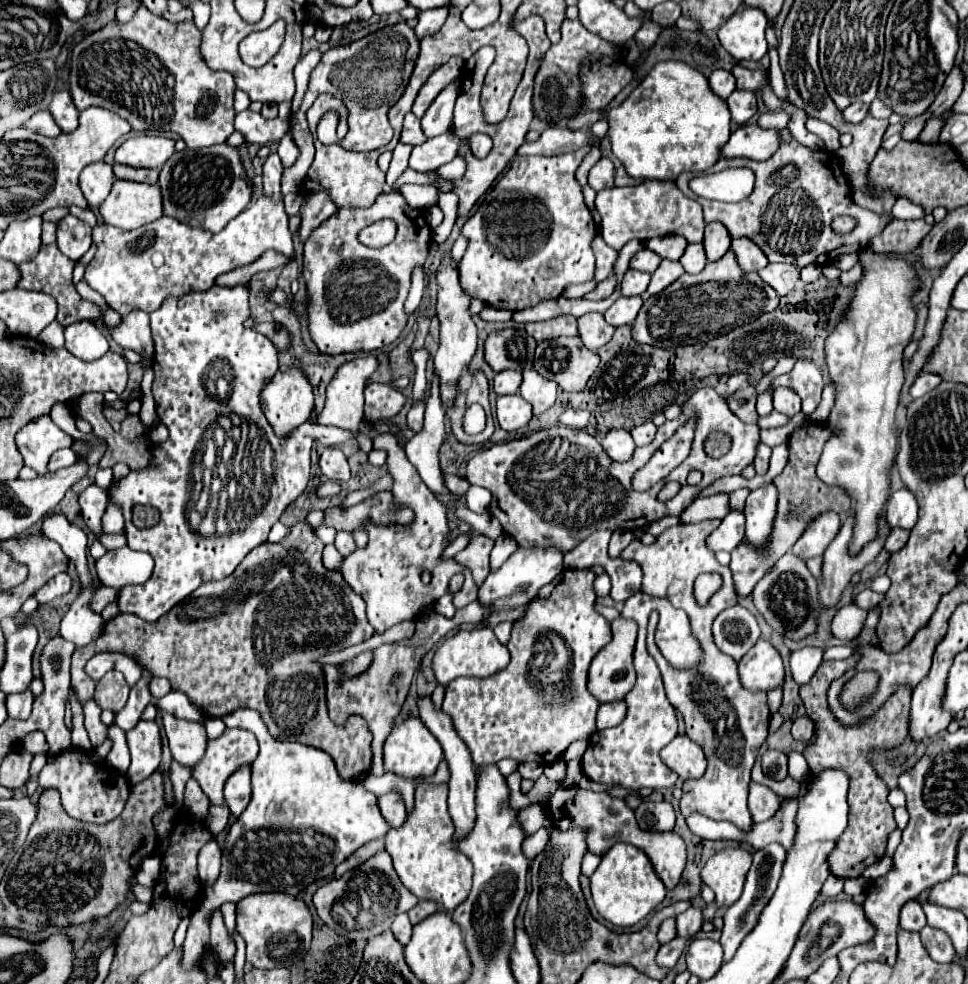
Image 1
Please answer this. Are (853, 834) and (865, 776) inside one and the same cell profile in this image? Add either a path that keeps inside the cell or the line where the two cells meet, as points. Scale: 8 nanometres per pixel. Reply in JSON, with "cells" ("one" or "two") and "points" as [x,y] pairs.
{"cells":"one","points":[[855,828]]}

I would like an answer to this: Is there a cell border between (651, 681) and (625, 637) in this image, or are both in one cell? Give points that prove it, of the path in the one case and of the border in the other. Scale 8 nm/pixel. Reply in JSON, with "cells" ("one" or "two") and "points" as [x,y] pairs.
{"cells":"two","points":[[621,616],[624,619],[634,620],[635,624],[638,624],[637,641],[633,654],[637,681],[634,688],[626,695],[625,701]]}

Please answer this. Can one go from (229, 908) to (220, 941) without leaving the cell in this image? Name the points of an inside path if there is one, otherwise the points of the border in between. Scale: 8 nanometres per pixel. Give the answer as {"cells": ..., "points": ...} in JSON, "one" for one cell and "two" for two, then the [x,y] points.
{"cells":"two","points":[[219,910],[221,911],[225,926],[227,927],[229,938],[234,942]]}

